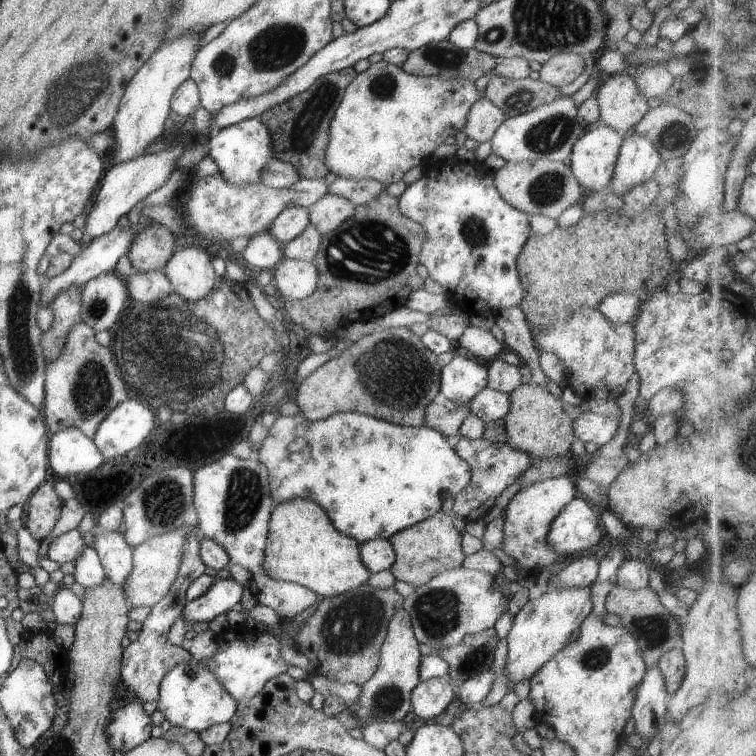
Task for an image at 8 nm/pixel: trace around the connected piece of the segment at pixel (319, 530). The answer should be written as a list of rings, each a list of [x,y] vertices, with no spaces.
[[[305,498],[285,500],[271,510],[263,549],[263,570],[273,580],[305,586],[319,599],[333,598],[364,585],[371,576],[361,562],[358,544],[355,539],[337,532],[325,511],[315,502]]]

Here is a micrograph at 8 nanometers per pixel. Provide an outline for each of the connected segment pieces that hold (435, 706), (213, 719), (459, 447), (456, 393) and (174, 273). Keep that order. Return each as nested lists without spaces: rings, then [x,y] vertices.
[[[447,677],[420,680],[411,689],[411,708],[416,722],[431,720],[441,714],[453,700],[454,692]]]
[[[189,658],[189,662],[179,662],[161,678],[156,708],[172,726],[201,732],[211,724],[227,722],[233,716],[235,706],[236,700],[219,685],[217,678],[202,662],[197,662],[193,658]]]
[[[461,437],[454,446],[454,451],[468,465],[471,472],[469,484],[453,497],[452,513],[459,516],[464,522],[473,522],[473,519],[482,518],[489,512],[495,499],[504,488],[513,484],[517,476],[525,472],[533,459],[521,449],[511,448],[506,442],[494,443],[484,438],[469,439]]]
[[[454,356],[439,374],[438,393],[455,404],[467,404],[487,384],[487,365]]]
[[[197,244],[177,250],[165,262],[162,271],[172,290],[191,302],[209,294],[218,280],[211,259]]]

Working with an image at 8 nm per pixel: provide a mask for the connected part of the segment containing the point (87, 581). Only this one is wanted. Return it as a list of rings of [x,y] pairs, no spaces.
[[[85,545],[81,554],[73,561],[73,579],[83,588],[97,588],[106,576],[95,549]]]

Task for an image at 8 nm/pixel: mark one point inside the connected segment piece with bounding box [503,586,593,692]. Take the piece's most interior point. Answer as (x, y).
(544, 625)

